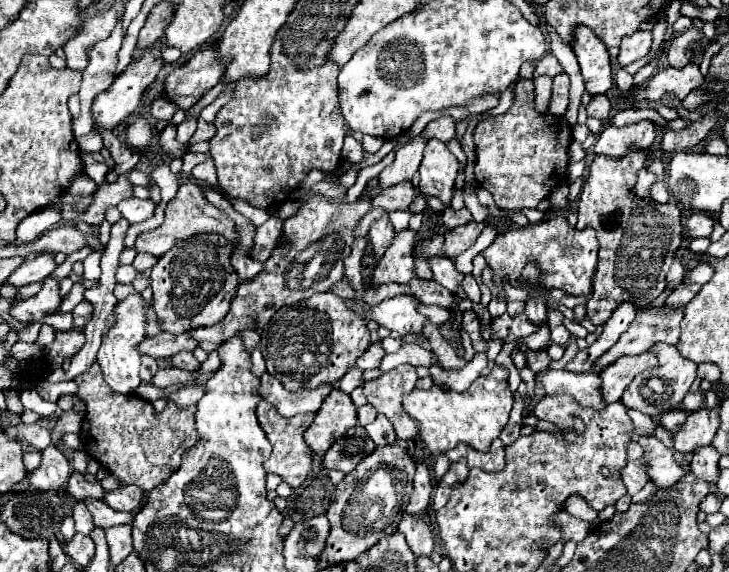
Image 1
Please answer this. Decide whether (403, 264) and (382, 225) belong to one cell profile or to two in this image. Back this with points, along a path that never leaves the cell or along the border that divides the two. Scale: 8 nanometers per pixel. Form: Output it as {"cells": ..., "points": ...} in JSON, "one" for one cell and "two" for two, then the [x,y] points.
{"cells":"two","points":[[377,262],[381,260],[383,254],[387,251],[387,248],[389,248],[389,246],[392,244],[392,241],[394,240],[396,233]]}

